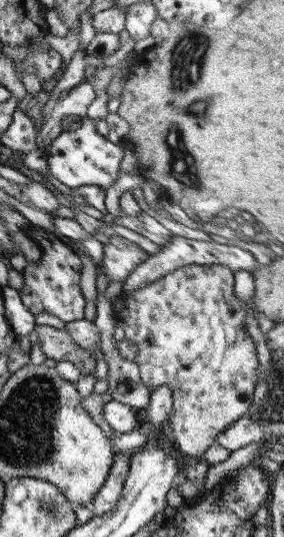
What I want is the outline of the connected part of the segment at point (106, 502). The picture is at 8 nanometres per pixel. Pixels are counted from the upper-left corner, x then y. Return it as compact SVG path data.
M128 452L113 453L112 467L106 476L105 482L100 486L98 493L91 500L95 516L106 513L116 503L120 495L125 477L129 471Z

